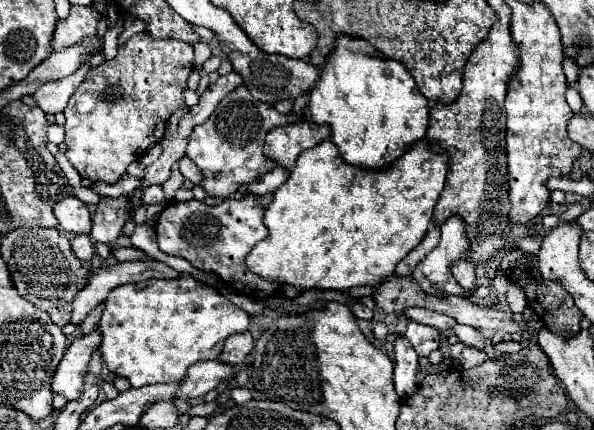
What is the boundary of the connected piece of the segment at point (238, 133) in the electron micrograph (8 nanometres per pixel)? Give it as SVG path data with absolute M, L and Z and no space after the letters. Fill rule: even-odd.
M245 86L235 88L219 102L211 118L205 124L195 126L195 130L191 132L187 158L191 158L203 174L199 186L207 192L207 196L227 200L231 194L237 192L241 184L251 184L265 172L273 170L275 162L271 162L263 154L265 136L273 128L287 126L291 122L295 122L293 114L279 114L271 104L255 100Z

